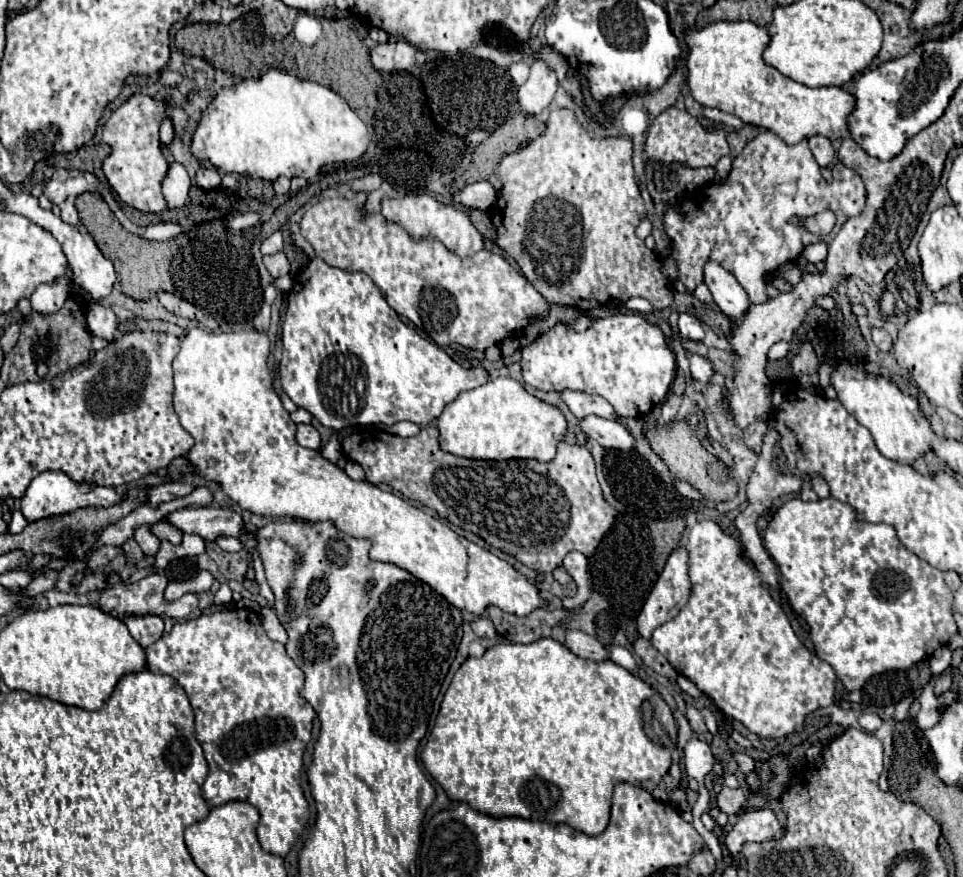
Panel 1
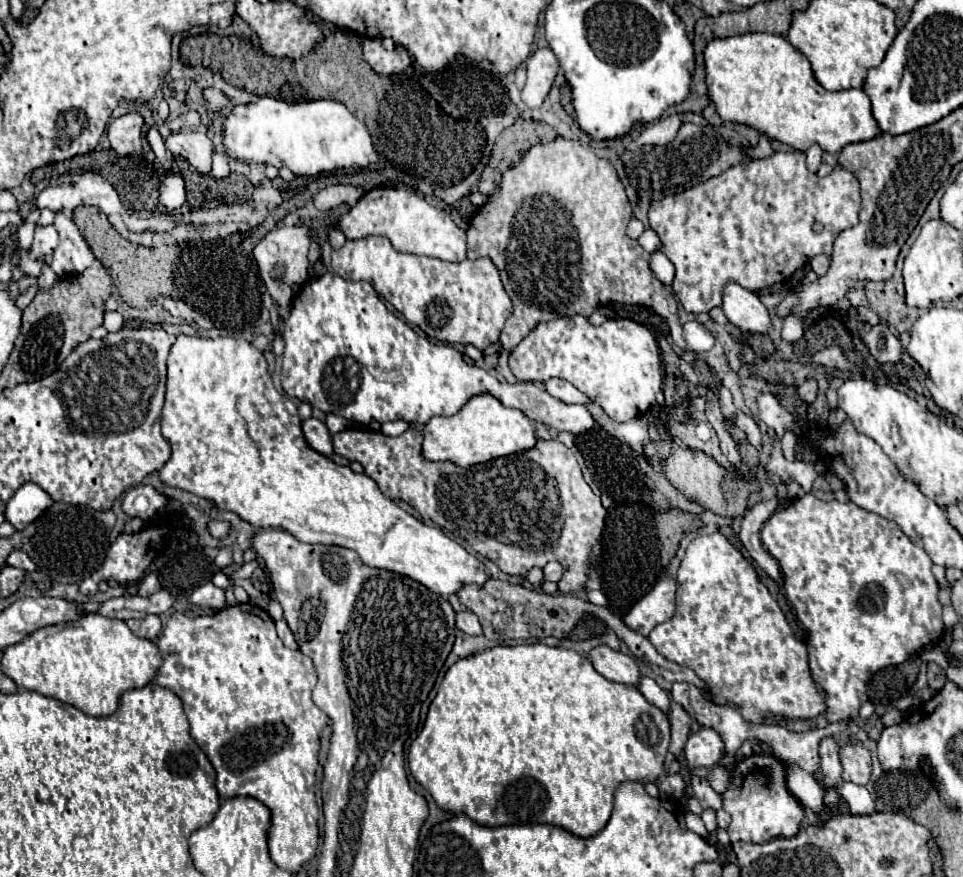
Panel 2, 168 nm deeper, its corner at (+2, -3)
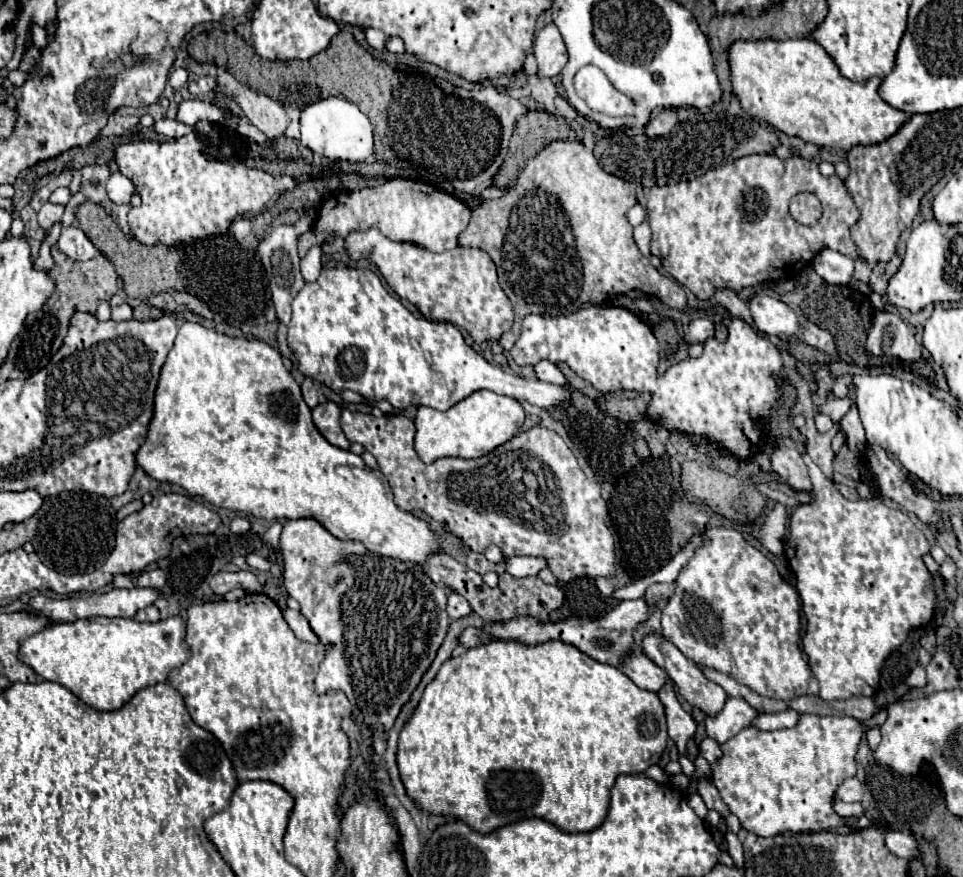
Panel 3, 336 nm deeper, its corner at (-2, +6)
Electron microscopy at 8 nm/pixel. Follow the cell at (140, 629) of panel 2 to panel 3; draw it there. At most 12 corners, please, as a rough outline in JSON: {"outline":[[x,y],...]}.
{"outline":[[147,606],[135,614],[137,622],[157,622],[159,610]]}

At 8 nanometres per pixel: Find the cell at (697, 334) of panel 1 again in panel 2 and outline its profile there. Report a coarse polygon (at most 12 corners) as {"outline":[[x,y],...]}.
{"outline":[[697,321],[683,323],[687,349],[705,353],[713,335]]}

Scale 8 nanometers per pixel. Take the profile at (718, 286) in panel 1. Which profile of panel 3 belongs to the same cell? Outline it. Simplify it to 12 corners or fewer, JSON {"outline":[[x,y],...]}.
{"outline":[[777,298],[749,300],[763,334],[789,338],[803,330],[797,314]]}

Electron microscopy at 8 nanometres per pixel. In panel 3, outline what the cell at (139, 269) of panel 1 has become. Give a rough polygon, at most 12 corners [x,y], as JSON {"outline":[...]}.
{"outline":[[95,202],[79,228],[111,260],[129,298],[179,292],[179,248],[125,236]]}

